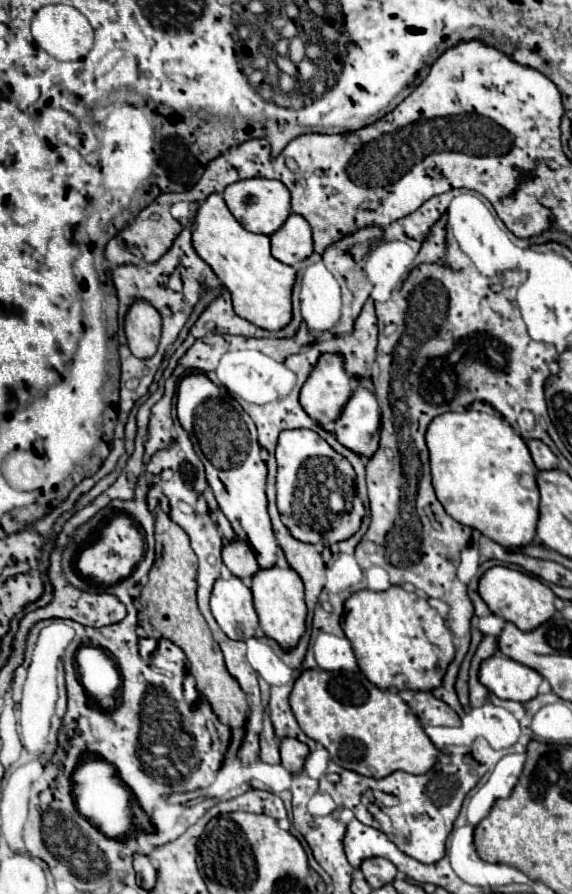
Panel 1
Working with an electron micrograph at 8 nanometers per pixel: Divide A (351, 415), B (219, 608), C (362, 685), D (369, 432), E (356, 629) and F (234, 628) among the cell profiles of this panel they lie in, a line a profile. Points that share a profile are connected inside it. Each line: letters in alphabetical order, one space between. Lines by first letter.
A D
B F
C
E

